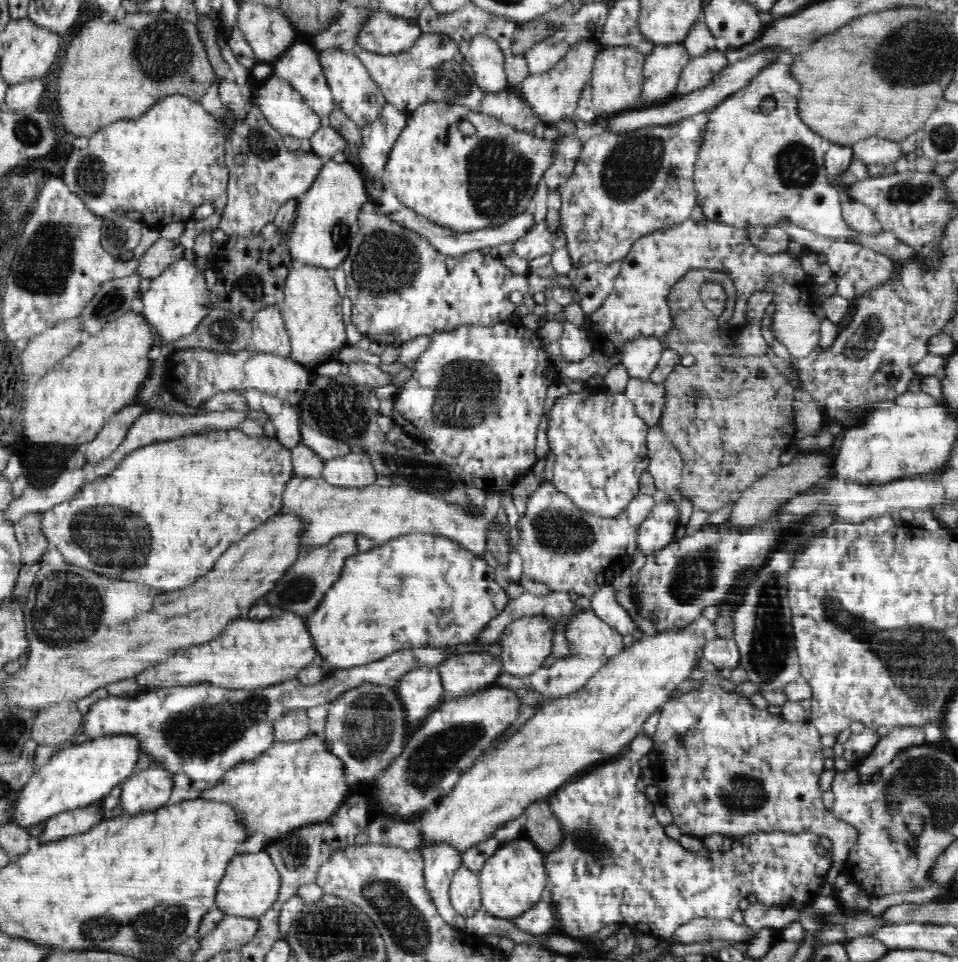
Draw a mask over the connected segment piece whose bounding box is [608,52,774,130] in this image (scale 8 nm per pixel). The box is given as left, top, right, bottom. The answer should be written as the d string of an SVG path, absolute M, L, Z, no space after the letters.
M774 52L756 53L738 61L737 63L728 65L720 72L717 72L712 79L712 82L704 88L698 88L689 92L688 94L681 95L671 99L670 102L648 109L640 110L628 110L618 114L618 118L612 118L608 120L608 127L615 128L615 130L634 130L634 128L640 128L640 126L650 126L650 124L670 124L677 121L681 121L686 116L697 116L705 114L716 106L721 100L724 100L730 94L744 88L744 85L748 84L748 80L752 76L756 76L756 72L760 68L764 68L766 65L766 59Z

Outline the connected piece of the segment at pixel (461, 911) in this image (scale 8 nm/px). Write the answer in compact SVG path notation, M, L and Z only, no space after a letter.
M460 866L451 880L449 897L459 915L474 916L483 907L478 874Z

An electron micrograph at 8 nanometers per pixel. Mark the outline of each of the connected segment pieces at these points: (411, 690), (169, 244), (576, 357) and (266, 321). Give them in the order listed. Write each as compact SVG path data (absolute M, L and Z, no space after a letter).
M421 665L412 668L400 678L396 688L406 708L410 730L418 727L447 696L440 666Z
M160 237L140 258L136 261L134 275L138 282L142 278L152 280L156 278L168 264L183 256L183 247L178 241L165 240Z
M567 320L564 322L564 330L557 341L560 343L561 350L559 360L576 363L593 353L592 342L586 329L578 328Z
M277 308L264 309L251 321L252 349L264 354L291 358L292 343L285 322Z

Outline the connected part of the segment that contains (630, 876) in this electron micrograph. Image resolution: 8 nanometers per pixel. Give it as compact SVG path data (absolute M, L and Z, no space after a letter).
M640 732L632 742L629 744L630 752L618 758L613 763L605 763L595 766L585 776L581 777L576 782L564 784L561 788L550 794L546 800L552 813L552 817L556 818L556 823L560 825L560 840L556 844L556 848L552 848L550 852L544 855L545 865L547 868L547 884L541 900L548 903L554 920L561 928L564 934L567 934L571 939L580 939L588 937L589 935L598 933L605 926L610 924L626 925L633 932L639 932L656 939L668 939L681 924L686 924L694 918L708 918L715 921L728 920L732 918L732 914L739 908L743 908L750 898L756 898L758 904L766 907L776 908L792 908L800 911L804 907L812 907L813 902L823 894L823 890L827 884L827 872L830 868L830 855L818 854L818 844L820 844L819 835L813 832L802 833L787 833L787 832L759 832L742 835L740 837L733 837L733 843L730 850L710 852L703 846L702 850L698 852L691 852L680 844L678 840L672 839L666 835L662 824L658 823L653 811L653 803L647 798L645 794L638 792L638 780L640 780L641 767L638 761L647 755L653 749L653 740L646 736L644 732Z

